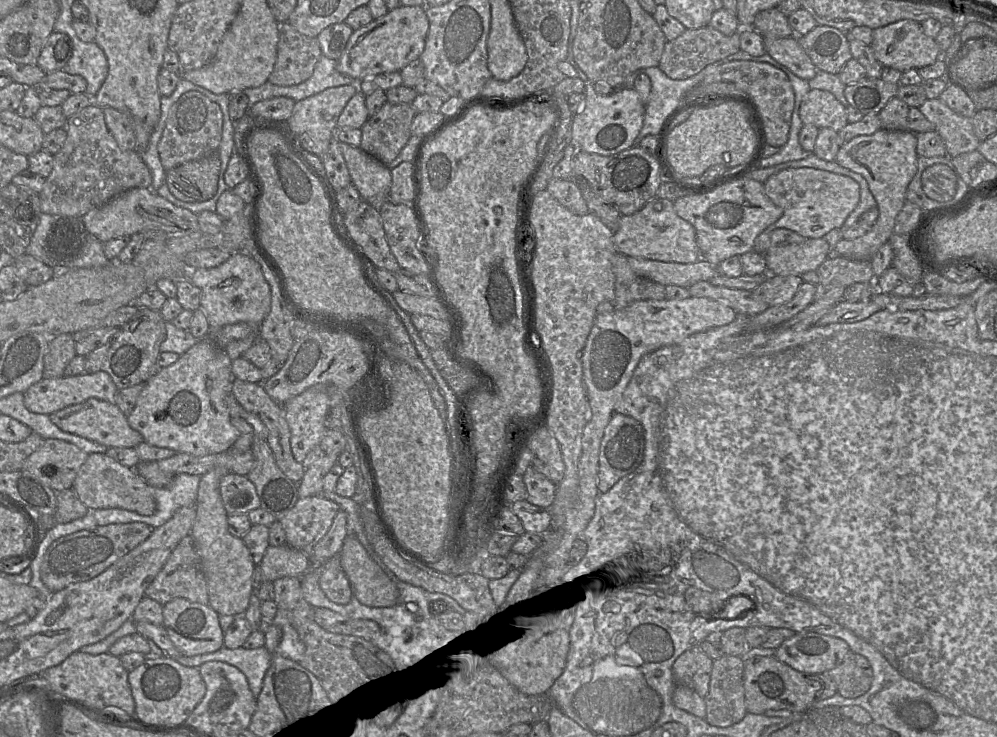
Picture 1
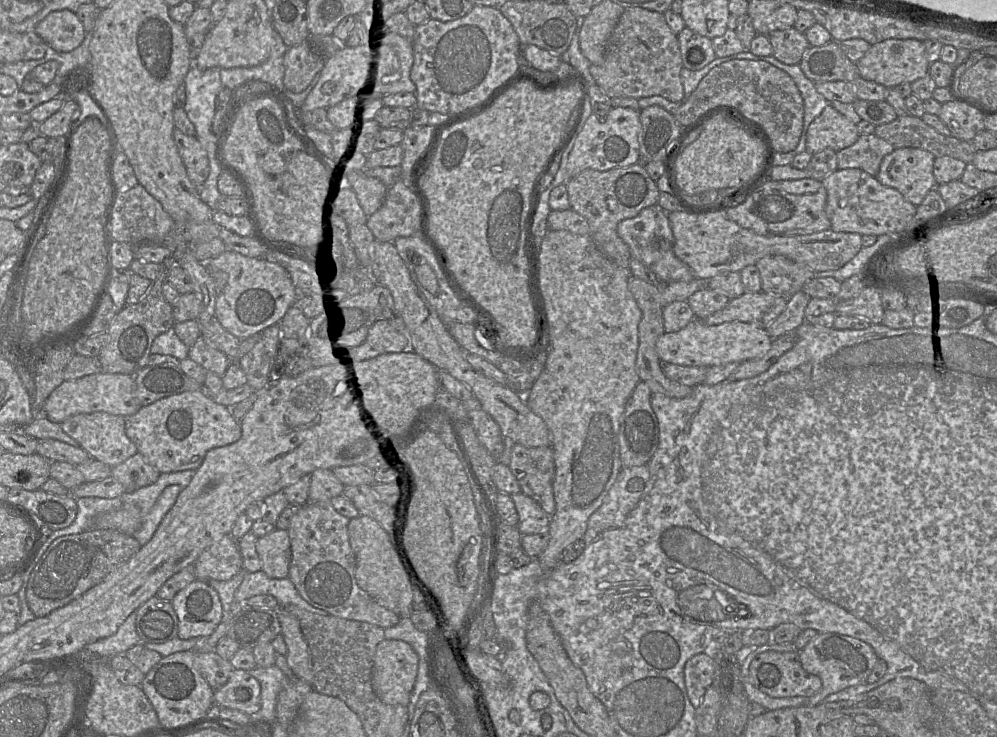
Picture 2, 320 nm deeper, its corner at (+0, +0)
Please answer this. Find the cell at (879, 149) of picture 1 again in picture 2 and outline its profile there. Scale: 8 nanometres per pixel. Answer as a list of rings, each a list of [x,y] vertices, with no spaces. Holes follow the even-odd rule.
[[[896,148],[883,158],[876,178],[919,206],[927,193],[936,187],[934,159],[935,156],[924,149]]]

